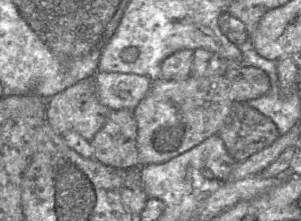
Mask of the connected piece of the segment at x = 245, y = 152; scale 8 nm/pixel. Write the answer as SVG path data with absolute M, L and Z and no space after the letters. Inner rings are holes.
M245 103L232 105L218 135L236 163L264 150L280 137L270 118Z

